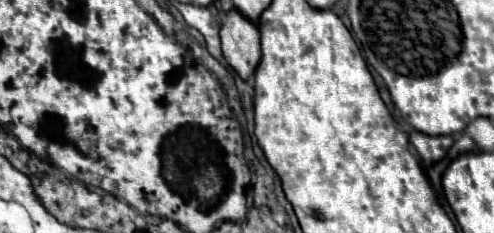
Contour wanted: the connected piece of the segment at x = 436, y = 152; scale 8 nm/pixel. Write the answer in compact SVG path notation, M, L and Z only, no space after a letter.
M417 130L411 132L409 140L415 146L417 154L421 156L423 164L427 164L427 166L441 160L447 154L449 146L453 144L453 136L427 136Z

